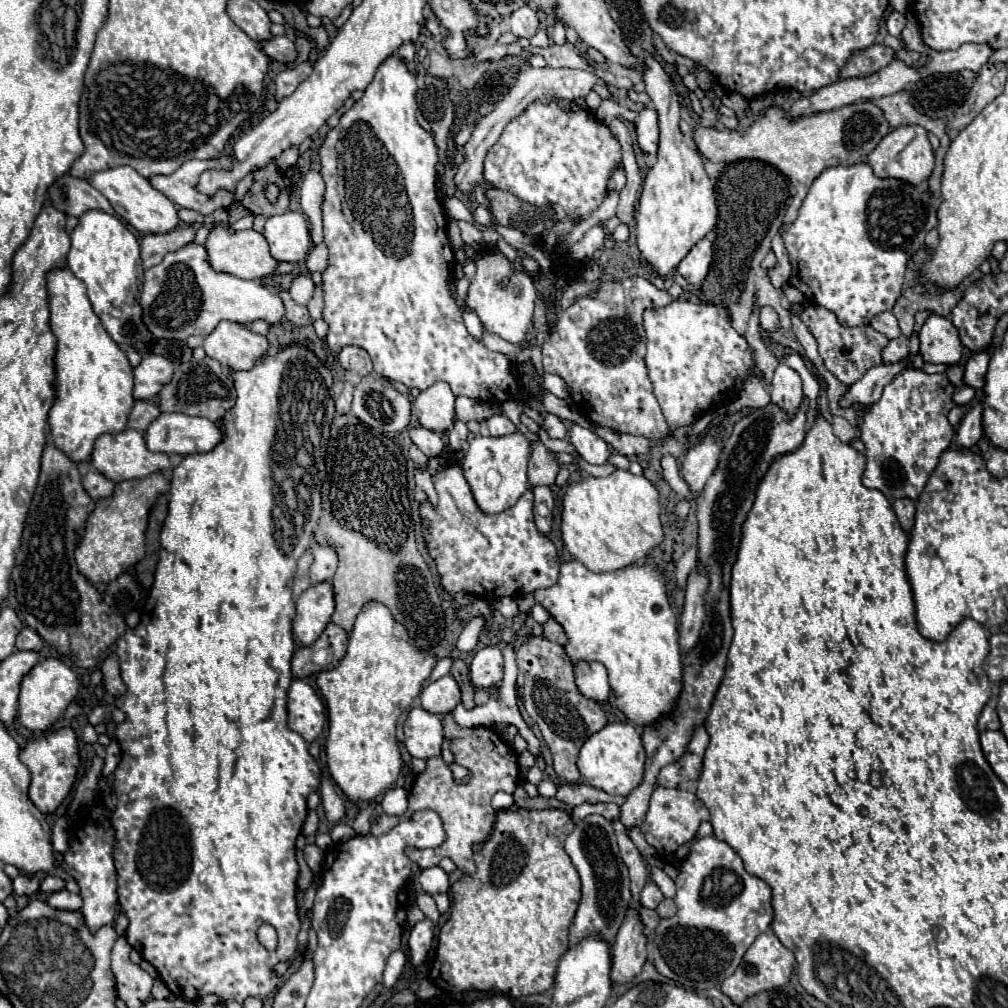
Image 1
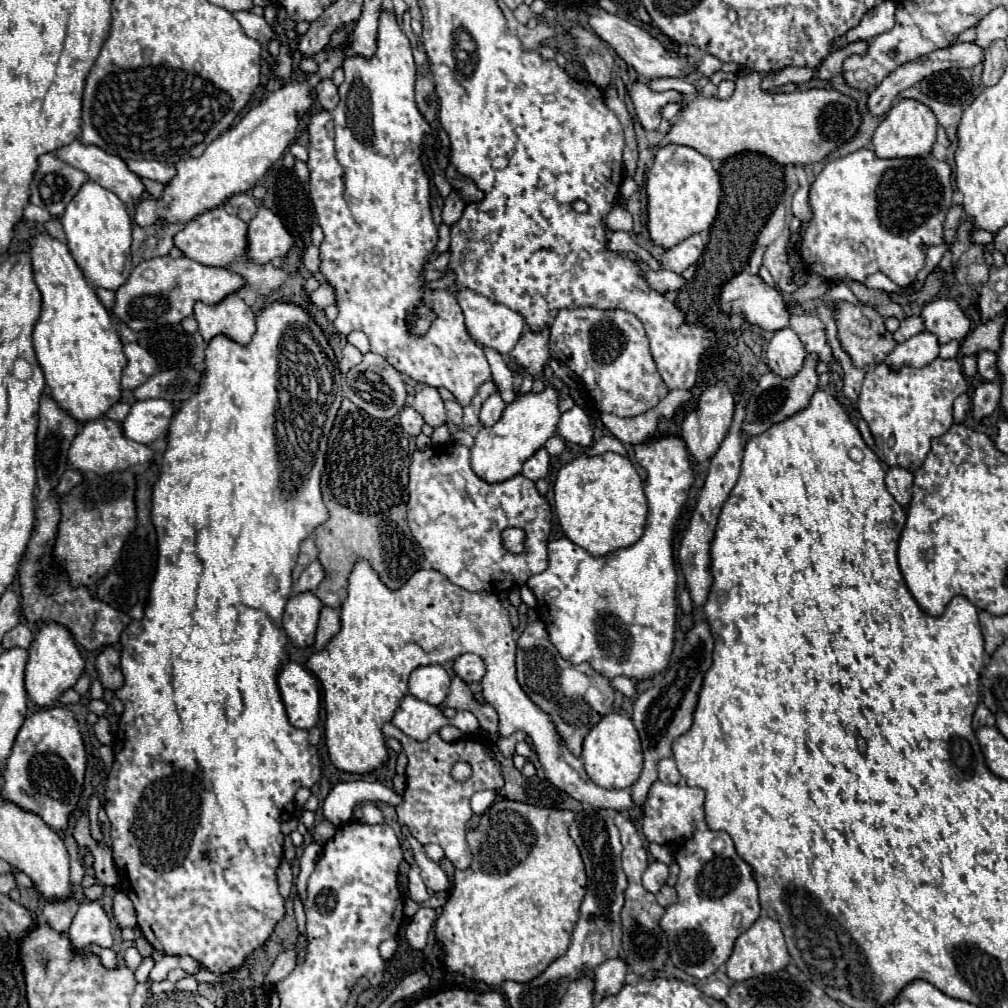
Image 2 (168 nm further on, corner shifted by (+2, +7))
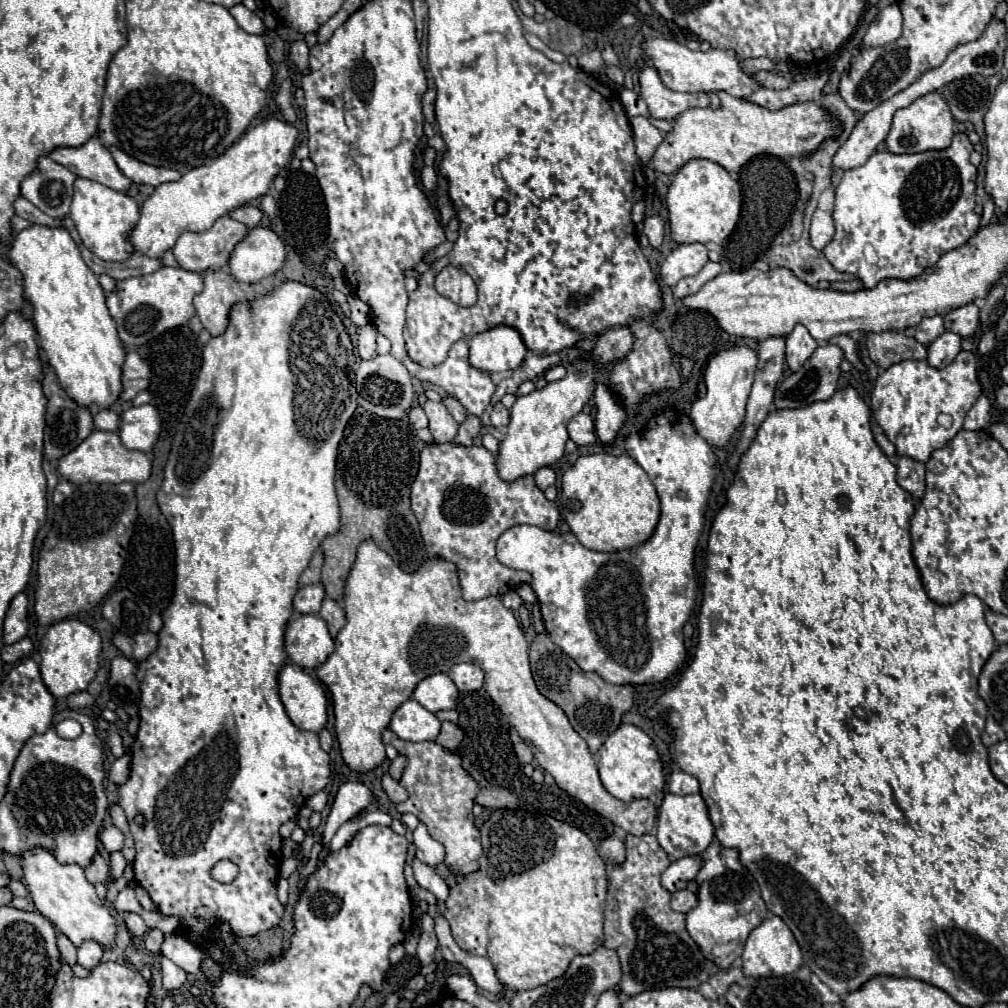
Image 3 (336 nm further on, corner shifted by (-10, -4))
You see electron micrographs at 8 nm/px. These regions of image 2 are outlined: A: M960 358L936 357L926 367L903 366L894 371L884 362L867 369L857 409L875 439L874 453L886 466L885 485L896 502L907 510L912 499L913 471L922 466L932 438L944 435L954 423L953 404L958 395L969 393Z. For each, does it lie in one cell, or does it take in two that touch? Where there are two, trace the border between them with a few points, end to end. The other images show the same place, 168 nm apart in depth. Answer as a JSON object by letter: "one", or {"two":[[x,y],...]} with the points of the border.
{"A":{"two":[[886,468],[899,465],[908,468],[912,472]]}}

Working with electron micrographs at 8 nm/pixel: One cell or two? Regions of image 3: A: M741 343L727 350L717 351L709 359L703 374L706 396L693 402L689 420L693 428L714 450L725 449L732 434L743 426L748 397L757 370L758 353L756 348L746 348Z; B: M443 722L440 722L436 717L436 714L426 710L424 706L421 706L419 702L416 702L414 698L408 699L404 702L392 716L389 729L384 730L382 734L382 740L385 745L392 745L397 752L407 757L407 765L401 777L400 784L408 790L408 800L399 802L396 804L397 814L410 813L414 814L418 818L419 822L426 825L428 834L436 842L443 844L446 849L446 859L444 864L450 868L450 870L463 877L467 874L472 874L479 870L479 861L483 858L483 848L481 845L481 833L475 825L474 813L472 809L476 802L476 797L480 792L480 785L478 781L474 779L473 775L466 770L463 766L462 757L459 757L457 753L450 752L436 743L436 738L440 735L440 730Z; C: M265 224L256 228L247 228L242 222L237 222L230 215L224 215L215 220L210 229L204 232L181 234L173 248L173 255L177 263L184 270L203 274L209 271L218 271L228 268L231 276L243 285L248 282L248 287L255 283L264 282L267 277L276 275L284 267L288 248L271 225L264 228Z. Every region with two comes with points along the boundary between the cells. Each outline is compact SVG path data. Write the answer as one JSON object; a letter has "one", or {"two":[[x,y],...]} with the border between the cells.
{"A":"one","B":{"two":[[388,729],[391,729],[399,737],[407,741],[434,741]]},"C":{"two":[[249,229],[229,254],[227,267]]}}

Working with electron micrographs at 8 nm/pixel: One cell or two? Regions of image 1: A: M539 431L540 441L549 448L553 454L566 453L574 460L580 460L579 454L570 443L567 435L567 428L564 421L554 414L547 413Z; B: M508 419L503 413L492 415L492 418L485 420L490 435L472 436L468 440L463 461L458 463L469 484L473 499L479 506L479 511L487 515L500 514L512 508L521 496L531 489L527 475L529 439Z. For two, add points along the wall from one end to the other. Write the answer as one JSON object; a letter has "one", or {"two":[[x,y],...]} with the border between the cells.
{"A":{"two":[[541,429],[553,439],[567,438]]},"B":{"two":[[518,431],[507,435],[489,436]]}}

